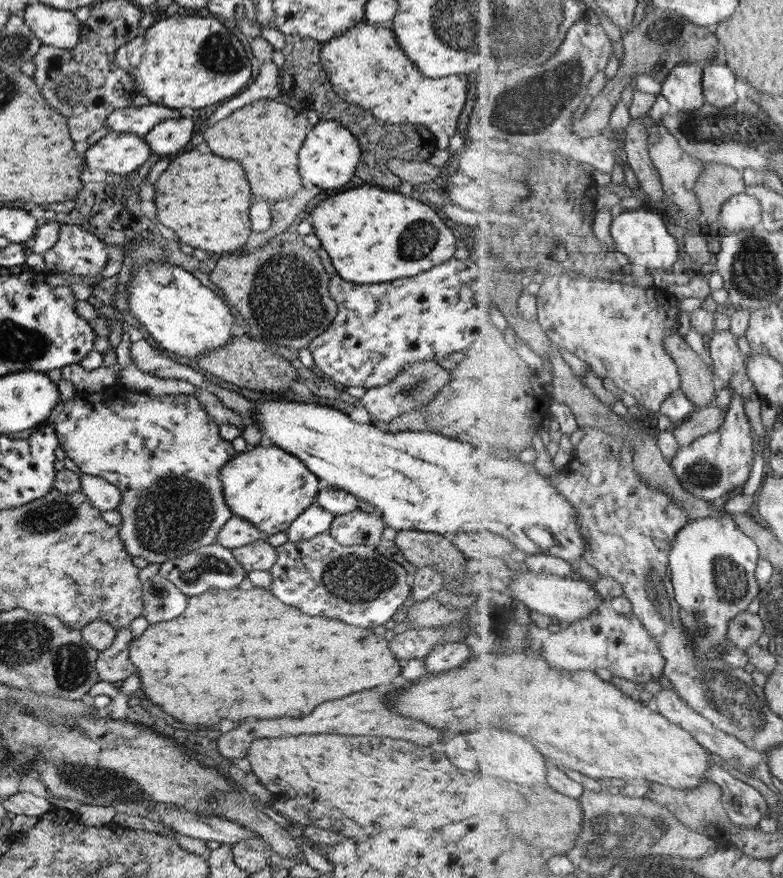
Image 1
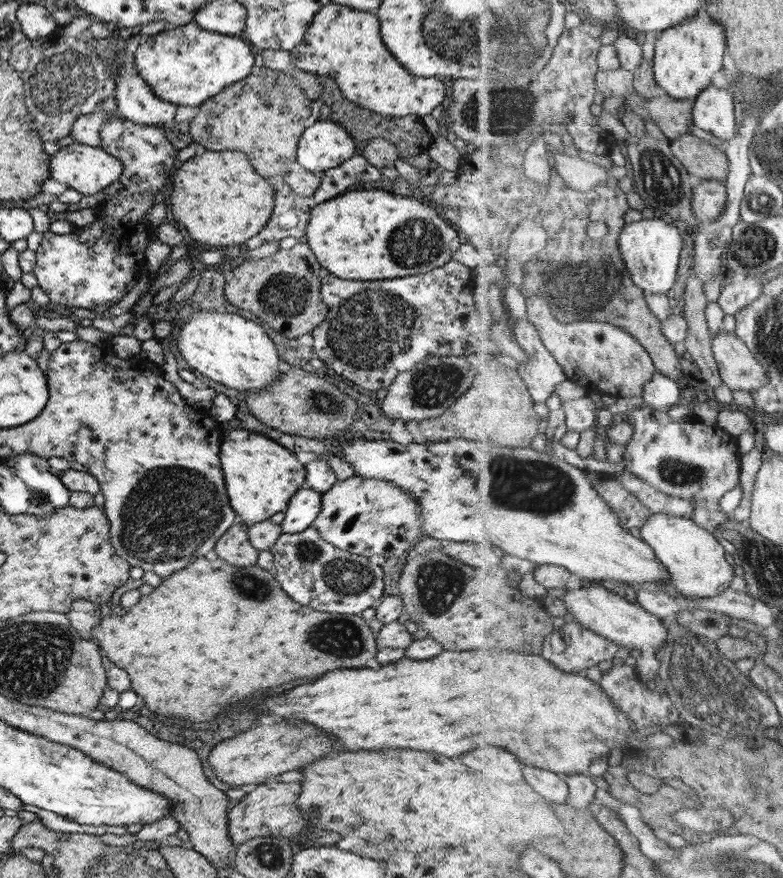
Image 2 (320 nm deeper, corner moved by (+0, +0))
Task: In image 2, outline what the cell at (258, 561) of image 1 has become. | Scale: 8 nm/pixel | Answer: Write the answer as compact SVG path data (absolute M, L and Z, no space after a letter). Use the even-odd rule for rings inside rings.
M243 522L231 525L218 538L213 550L221 560L238 567L255 565L256 555L259 554L249 544L247 526Z

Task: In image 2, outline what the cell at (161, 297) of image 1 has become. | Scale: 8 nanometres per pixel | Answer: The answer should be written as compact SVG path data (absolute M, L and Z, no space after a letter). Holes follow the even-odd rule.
M197 310L181 314L175 342L192 372L239 392L270 386L281 377L285 367L265 330L237 314Z

